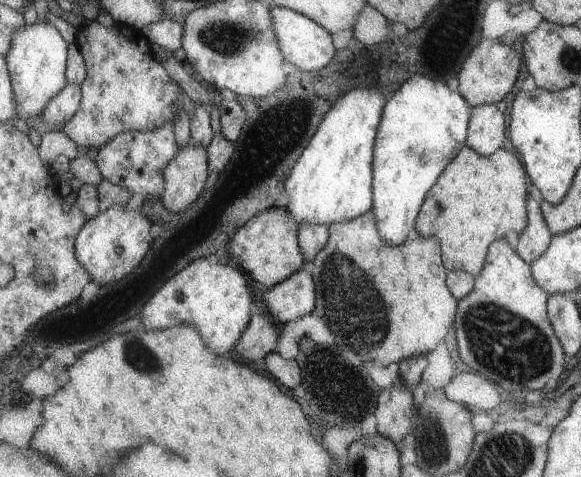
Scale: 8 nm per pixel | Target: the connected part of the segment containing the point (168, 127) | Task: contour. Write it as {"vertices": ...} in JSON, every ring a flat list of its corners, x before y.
{"vertices":[[167,121,160,129,127,131,116,134,105,146,97,150,94,162,103,179,127,188,129,192,145,194,145,200,159,198,165,184,163,172,177,152,172,124]]}

